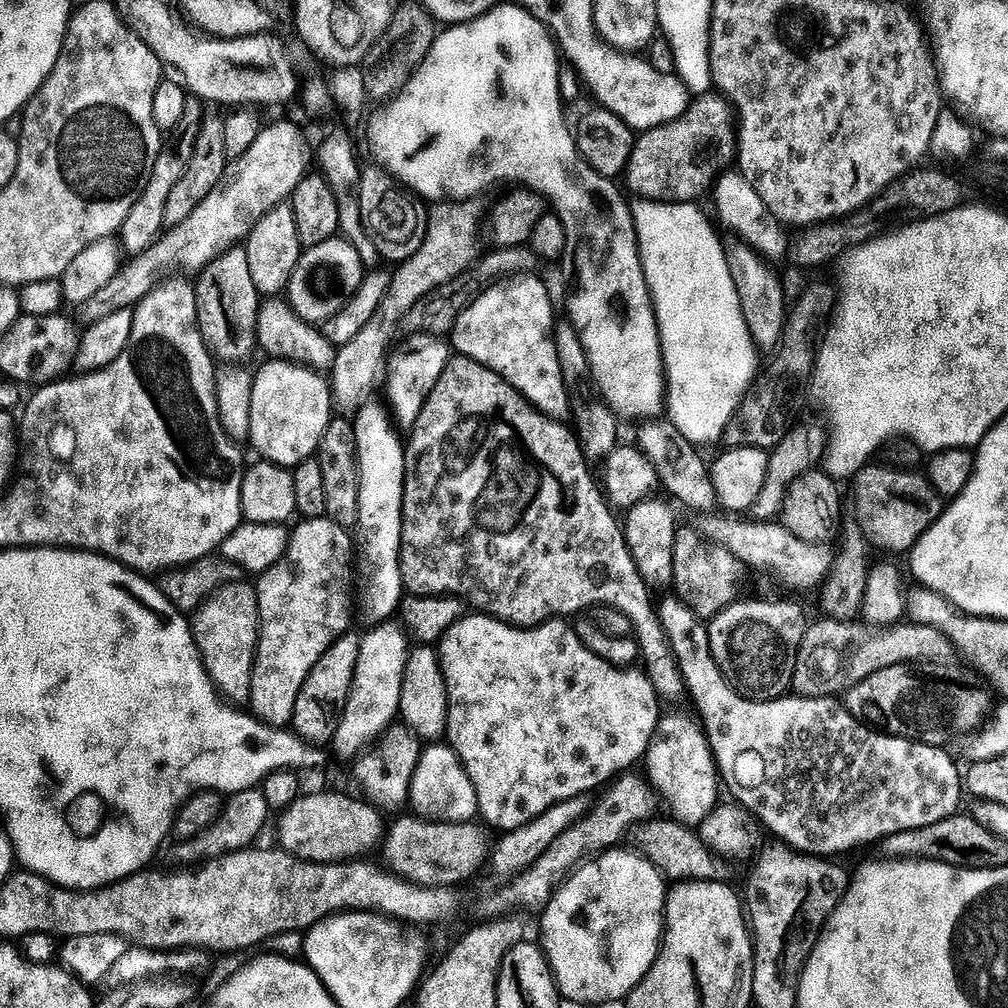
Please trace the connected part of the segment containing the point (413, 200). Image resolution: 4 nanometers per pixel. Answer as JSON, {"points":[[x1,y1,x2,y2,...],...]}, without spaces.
{"points":[[365,167,360,174,361,216,374,251,382,259,393,260,393,265,399,266,418,254,418,250,422,250,422,242,426,242,430,208,415,192,394,179,385,168,371,167]]}

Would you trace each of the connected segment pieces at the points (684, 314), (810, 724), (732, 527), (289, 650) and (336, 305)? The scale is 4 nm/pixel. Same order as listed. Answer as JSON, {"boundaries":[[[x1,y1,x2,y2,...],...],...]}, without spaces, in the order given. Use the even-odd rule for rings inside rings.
{"boundaries":[[[643,198,636,202,631,205,636,241,646,282,652,291,652,304,656,308,660,349,664,351,667,419,692,444,705,446,715,440,717,443,758,375,758,347,742,312,738,290,730,274,728,253,725,245,720,245,711,222,696,209,695,203,660,203]],[[671,598,663,605,659,605,660,621,668,635,668,641,672,646,672,652,676,655,680,669,684,674,687,695,692,696,696,708,700,711,699,723,702,725,708,744,712,748,712,755,716,758,716,766,722,777,725,789,732,791,731,799,741,809,753,812,774,835,777,841,783,842,787,847,806,856,817,858,840,858,843,852,852,852,863,844,883,842,890,835,902,834,903,831,918,830,922,826,934,826,934,822,942,822,946,818,957,815,961,811,960,795,965,795,966,788,962,783,962,772,956,769,956,764,947,756,944,748,935,748,933,744,921,744,914,740,906,740,902,736,890,736,887,732,879,731,861,720,854,719,848,709,843,707,841,701,836,698,827,700,805,700,803,696,789,694,778,700,747,700,741,696,735,688,729,684,728,679,720,672,720,668,714,662,714,654,710,650,710,638,708,637,708,624,695,616,693,612,678,598]],[[700,514,695,517,694,527,697,532,730,550,734,558,738,558,749,569,761,568,764,572,773,572,776,576,784,576,784,580,792,588,800,592,817,589,828,577,833,565,833,553,828,553,824,546,808,544,797,536,791,536,780,522,753,522,748,518,733,518,728,514]],[[327,518,301,519,299,523,300,525,296,529,294,527,291,529,288,538,288,549,284,551,282,558,274,566,270,566,270,570,259,573,257,580,260,581,255,581,254,584,256,597,258,598,258,610,260,611,260,641,256,647,256,661,252,671,250,712,259,723,269,724,270,727,281,730,287,729,291,725,294,702,298,698,310,670,318,662,318,658,322,658,322,654,326,654,326,650,330,650,332,643,340,636,345,635,351,629,348,627,352,624,352,540,348,537,351,536,349,529,338,526,333,520]],[[345,238,318,242,318,246,301,251,298,266,294,266,294,274,288,283,286,299,306,323,324,325,342,310,342,306,346,306,346,302,350,302,350,298,354,298,366,275,360,254,361,249]]]}

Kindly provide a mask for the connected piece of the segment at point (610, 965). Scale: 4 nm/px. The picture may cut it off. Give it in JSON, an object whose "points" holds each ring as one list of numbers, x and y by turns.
{"points":[[620,851,606,852,581,864,542,910,542,947,565,1001,623,1001,642,982,660,953,666,880,638,851]]}

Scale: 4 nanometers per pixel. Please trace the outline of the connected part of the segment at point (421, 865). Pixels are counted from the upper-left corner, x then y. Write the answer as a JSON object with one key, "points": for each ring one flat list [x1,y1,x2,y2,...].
{"points":[[412,814,397,817,393,825,389,825,382,852,385,852,389,869,416,884,425,886,460,886,462,882,474,877,480,869,489,863,494,849,494,838,491,829,483,823,472,821,470,823,438,824,432,821,421,820]]}

